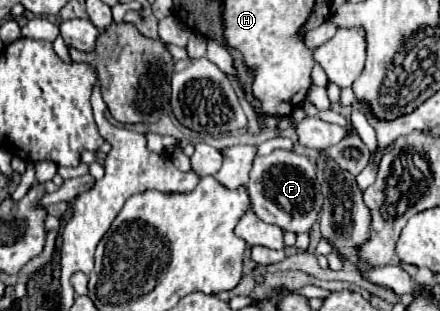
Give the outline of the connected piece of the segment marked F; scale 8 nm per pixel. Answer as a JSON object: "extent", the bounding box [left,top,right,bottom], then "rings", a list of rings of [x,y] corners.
{"extent":[247,151,323,233],"rings":[[[273,151],[265,157],[257,155],[249,173],[247,191],[253,203],[251,209],[261,221],[279,225],[281,229],[293,233],[307,233],[317,221],[323,205],[323,195],[315,177],[315,165],[307,157],[291,151]]]}

